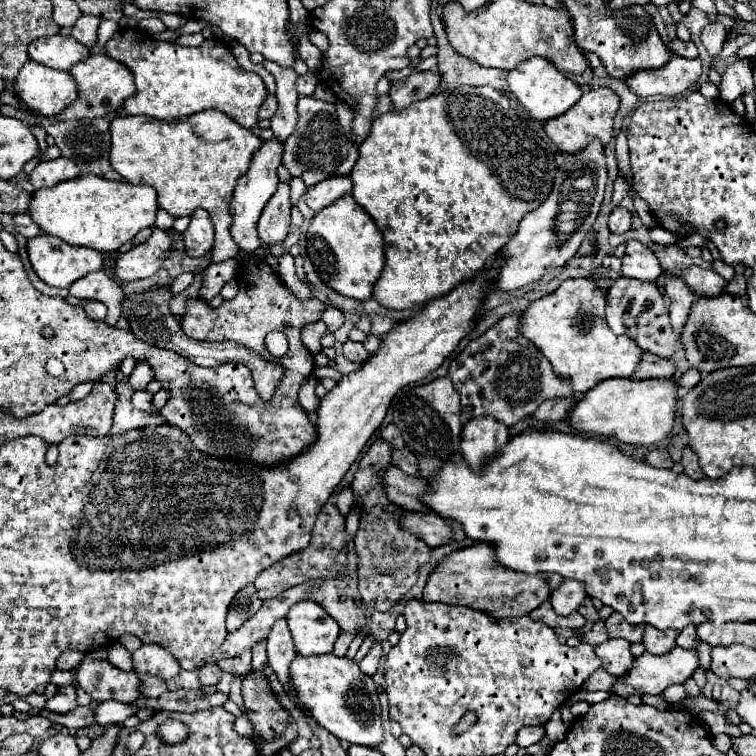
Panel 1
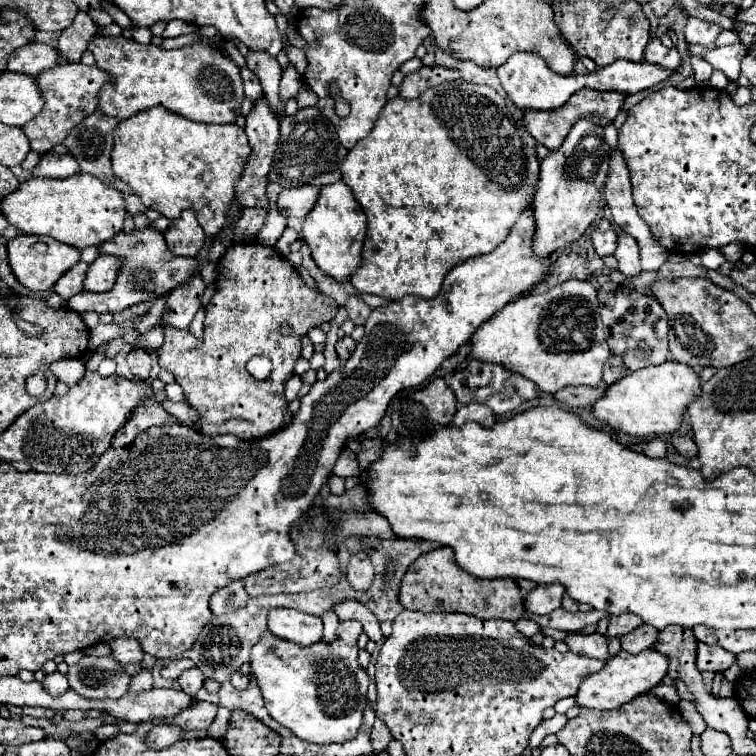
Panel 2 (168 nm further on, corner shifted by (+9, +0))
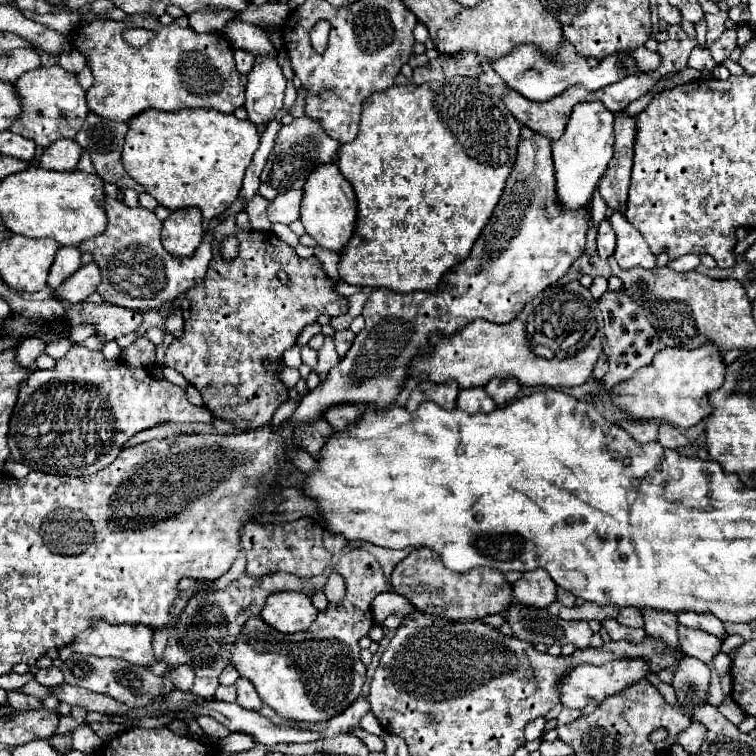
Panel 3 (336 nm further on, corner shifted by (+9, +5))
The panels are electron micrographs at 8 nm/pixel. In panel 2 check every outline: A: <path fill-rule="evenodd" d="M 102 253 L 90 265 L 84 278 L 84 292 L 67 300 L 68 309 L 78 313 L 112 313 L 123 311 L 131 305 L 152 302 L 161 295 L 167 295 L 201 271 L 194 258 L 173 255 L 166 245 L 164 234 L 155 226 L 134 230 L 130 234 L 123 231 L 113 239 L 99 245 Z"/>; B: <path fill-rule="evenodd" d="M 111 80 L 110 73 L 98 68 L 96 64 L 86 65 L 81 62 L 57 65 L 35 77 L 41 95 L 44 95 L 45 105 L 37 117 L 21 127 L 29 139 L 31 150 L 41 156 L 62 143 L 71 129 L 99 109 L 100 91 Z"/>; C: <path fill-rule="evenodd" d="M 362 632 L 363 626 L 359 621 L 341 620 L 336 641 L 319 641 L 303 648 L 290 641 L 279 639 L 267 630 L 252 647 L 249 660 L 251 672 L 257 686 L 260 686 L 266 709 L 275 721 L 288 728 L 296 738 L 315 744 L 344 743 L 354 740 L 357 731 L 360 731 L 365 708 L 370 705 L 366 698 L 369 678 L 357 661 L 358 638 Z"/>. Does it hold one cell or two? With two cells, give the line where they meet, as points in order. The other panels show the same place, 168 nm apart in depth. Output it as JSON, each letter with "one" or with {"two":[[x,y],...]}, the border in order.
{"A":{"two":[[102,254],[116,254],[123,261],[116,275],[116,281],[105,291],[84,292]]},"B":"one","C":"one"}

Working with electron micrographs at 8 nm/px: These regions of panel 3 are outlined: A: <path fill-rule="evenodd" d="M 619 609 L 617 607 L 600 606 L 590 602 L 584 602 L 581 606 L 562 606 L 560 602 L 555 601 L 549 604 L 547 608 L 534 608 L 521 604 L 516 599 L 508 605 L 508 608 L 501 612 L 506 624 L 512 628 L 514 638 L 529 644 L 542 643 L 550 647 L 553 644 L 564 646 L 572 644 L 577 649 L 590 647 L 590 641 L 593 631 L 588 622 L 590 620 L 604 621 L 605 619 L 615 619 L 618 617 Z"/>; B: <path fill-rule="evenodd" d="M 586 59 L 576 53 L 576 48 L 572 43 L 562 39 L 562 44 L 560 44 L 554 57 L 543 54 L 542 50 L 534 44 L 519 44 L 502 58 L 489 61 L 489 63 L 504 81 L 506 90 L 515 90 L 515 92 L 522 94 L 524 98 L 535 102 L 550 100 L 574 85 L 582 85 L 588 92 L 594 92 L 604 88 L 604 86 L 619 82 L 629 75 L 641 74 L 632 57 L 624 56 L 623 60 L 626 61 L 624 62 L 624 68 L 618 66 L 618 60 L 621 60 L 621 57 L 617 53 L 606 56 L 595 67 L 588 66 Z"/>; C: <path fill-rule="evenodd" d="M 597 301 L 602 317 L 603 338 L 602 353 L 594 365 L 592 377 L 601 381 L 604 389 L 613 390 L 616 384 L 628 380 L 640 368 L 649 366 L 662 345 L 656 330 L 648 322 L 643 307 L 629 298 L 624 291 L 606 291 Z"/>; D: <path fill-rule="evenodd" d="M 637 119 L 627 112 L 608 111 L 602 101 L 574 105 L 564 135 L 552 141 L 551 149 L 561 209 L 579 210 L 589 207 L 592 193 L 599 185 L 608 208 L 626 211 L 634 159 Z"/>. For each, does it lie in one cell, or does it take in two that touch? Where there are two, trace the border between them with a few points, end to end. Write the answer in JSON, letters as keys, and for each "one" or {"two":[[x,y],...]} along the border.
{"A":{"two":[[547,608],[550,614],[561,619],[578,619],[587,622]]},"B":"one","C":{"two":[[603,352],[608,368],[601,380]]},"D":{"two":[[615,113],[612,156],[598,181],[599,184]]}}

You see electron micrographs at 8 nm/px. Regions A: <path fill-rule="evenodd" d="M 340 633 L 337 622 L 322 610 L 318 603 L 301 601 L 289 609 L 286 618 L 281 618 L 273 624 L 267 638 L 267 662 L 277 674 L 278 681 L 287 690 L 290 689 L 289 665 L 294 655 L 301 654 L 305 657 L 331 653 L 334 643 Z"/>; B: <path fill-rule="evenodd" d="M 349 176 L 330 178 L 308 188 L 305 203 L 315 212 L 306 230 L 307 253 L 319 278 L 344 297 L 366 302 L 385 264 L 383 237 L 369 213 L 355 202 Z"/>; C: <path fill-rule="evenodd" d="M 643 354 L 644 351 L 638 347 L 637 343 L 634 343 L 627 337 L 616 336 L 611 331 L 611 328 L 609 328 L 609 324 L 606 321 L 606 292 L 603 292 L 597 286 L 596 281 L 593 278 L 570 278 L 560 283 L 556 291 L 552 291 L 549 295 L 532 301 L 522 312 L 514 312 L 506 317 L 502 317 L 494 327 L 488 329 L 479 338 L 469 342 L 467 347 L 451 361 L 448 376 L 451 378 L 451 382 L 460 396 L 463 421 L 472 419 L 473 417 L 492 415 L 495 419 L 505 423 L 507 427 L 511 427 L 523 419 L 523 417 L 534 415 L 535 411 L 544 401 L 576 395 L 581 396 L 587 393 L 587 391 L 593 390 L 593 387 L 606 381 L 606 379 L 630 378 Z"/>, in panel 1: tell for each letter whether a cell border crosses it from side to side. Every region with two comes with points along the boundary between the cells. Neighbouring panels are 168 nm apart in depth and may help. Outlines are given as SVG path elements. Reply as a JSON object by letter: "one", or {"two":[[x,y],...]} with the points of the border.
{"A":{"two":[[286,618],[286,625],[296,653]]},"B":{"two":[[349,193],[347,192],[339,196],[315,214]]},"C":{"two":[[521,312],[518,332],[576,394]]}}

